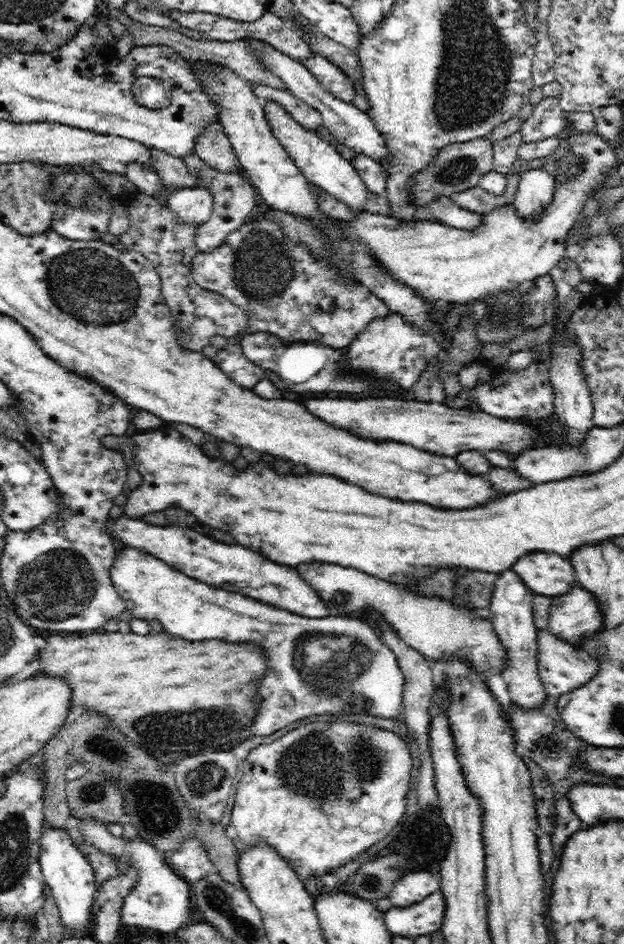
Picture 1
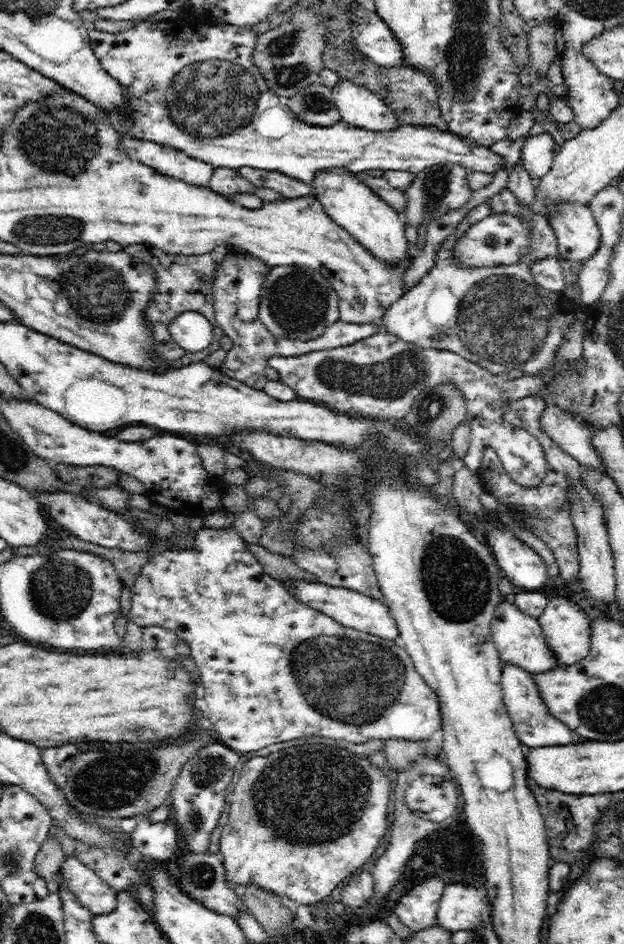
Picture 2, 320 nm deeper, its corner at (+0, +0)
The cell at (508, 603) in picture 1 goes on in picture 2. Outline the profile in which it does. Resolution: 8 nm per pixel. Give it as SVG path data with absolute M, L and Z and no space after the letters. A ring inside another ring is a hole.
M503 664L500 684L502 685L503 701L522 744L530 748L539 748L582 743L583 737L549 712L549 708L542 700L538 685L530 672L526 672L515 664Z

